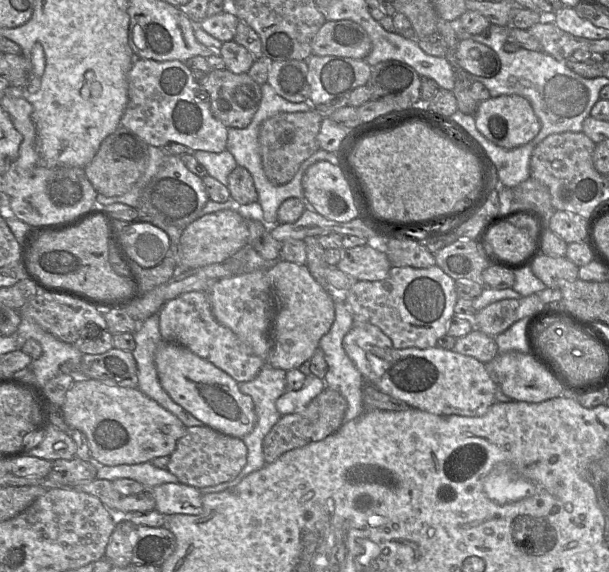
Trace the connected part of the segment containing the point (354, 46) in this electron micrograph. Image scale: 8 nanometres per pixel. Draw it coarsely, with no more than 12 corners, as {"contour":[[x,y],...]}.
{"contour":[[352,20],[326,21],[312,54],[364,59],[372,50]]}

